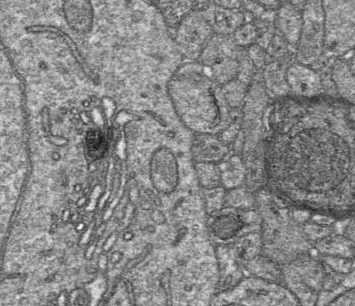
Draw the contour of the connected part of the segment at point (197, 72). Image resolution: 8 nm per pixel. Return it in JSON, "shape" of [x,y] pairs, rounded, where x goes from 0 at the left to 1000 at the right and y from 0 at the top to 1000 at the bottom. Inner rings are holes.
{"shape":[[[518,199],[473,271],[473,304],[513,399],[549,438],[614,441],[648,405],[645,356],[620,278],[563,199]]]}

